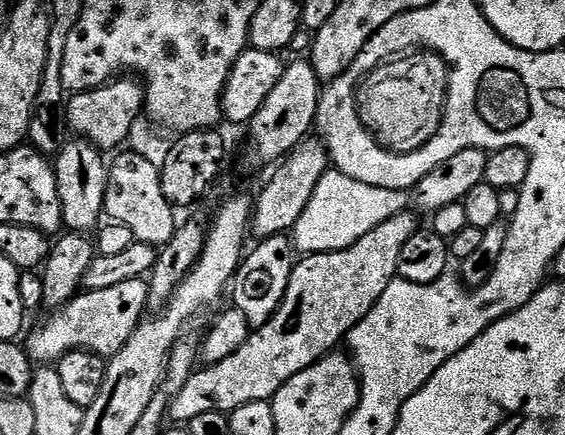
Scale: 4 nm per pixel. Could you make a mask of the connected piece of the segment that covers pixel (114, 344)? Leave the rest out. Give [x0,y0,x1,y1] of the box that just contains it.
[24,278,150,364]

